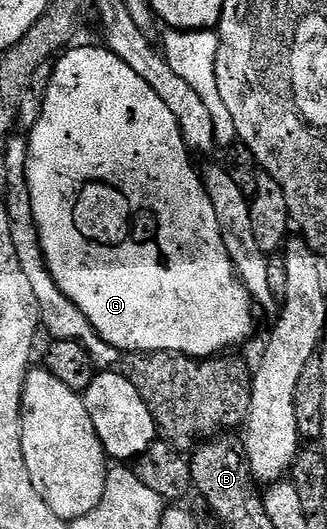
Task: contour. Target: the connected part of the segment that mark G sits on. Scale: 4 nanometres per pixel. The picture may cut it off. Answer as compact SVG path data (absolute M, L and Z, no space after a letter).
M72 47L59 57L47 86L47 95L43 97L42 113L29 132L31 158L25 183L32 197L31 205L39 227L47 268L60 290L78 306L85 318L89 318L99 337L119 349L120 353L180 352L182 356L200 358L214 358L226 353L226 348L235 348L250 338L255 328L256 309L247 288L235 273L231 255L219 229L217 210L203 184L200 169L195 169L191 161L193 156L183 141L177 118L159 97L157 90L153 90L153 86L149 86L149 82L145 82L145 78L133 70L133 66L125 66L125 62L121 62L121 58L117 58L117 54L113 54L110 48L79 47Z

